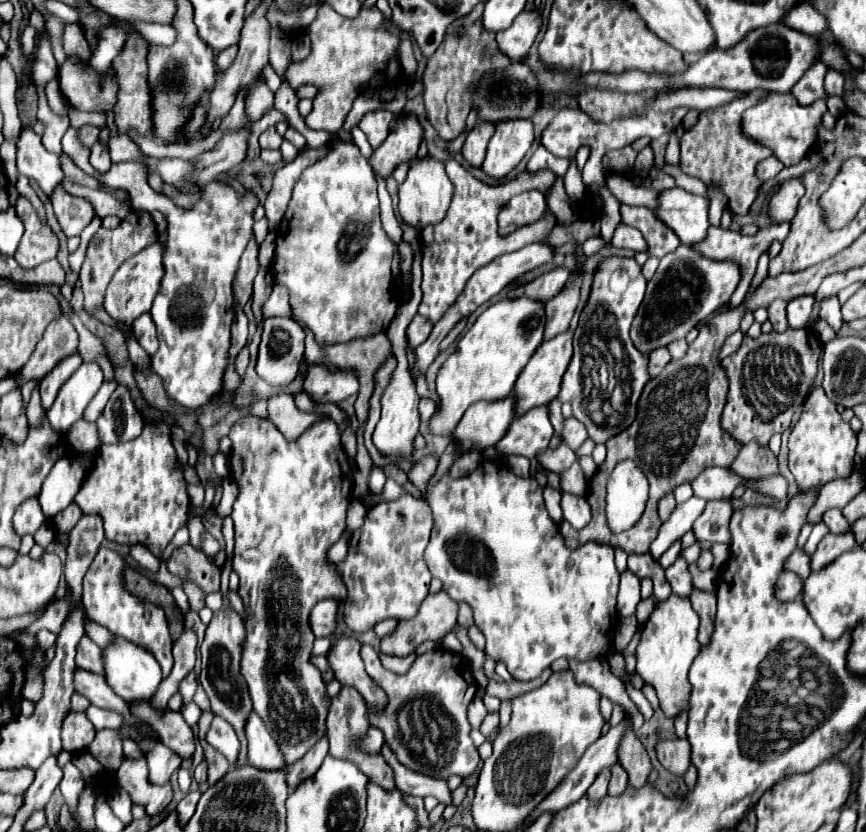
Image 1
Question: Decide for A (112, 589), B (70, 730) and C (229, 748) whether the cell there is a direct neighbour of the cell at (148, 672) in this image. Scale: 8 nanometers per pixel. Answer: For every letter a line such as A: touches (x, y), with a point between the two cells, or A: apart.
A: touches (143, 647)
B: apart
C: apart

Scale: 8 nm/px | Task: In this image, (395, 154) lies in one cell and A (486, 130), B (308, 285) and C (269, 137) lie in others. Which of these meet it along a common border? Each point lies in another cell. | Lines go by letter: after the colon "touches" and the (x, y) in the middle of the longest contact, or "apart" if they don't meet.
A: apart
B: touches (370, 165)
C: apart

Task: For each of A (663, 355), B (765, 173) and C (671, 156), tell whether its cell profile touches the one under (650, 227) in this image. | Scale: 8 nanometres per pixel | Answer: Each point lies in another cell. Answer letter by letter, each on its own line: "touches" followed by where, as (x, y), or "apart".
A: apart
B: apart
C: apart

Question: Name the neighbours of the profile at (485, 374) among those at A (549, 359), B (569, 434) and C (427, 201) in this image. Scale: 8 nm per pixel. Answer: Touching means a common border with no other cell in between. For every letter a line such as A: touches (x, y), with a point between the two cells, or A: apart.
A: touches (524, 367)
B: apart
C: apart

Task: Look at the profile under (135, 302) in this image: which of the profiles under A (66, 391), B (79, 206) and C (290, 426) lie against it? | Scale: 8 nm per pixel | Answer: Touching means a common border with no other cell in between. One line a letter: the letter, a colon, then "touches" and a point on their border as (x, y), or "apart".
A: apart
B: apart
C: apart

